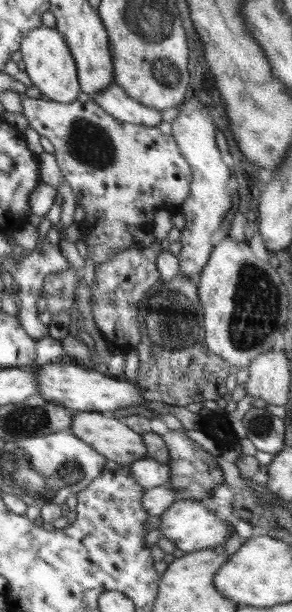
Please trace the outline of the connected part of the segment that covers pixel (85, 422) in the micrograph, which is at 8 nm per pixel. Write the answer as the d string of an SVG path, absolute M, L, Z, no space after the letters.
M77 412L71 423L72 433L91 445L107 460L116 463L136 462L146 457L141 434L103 412Z

